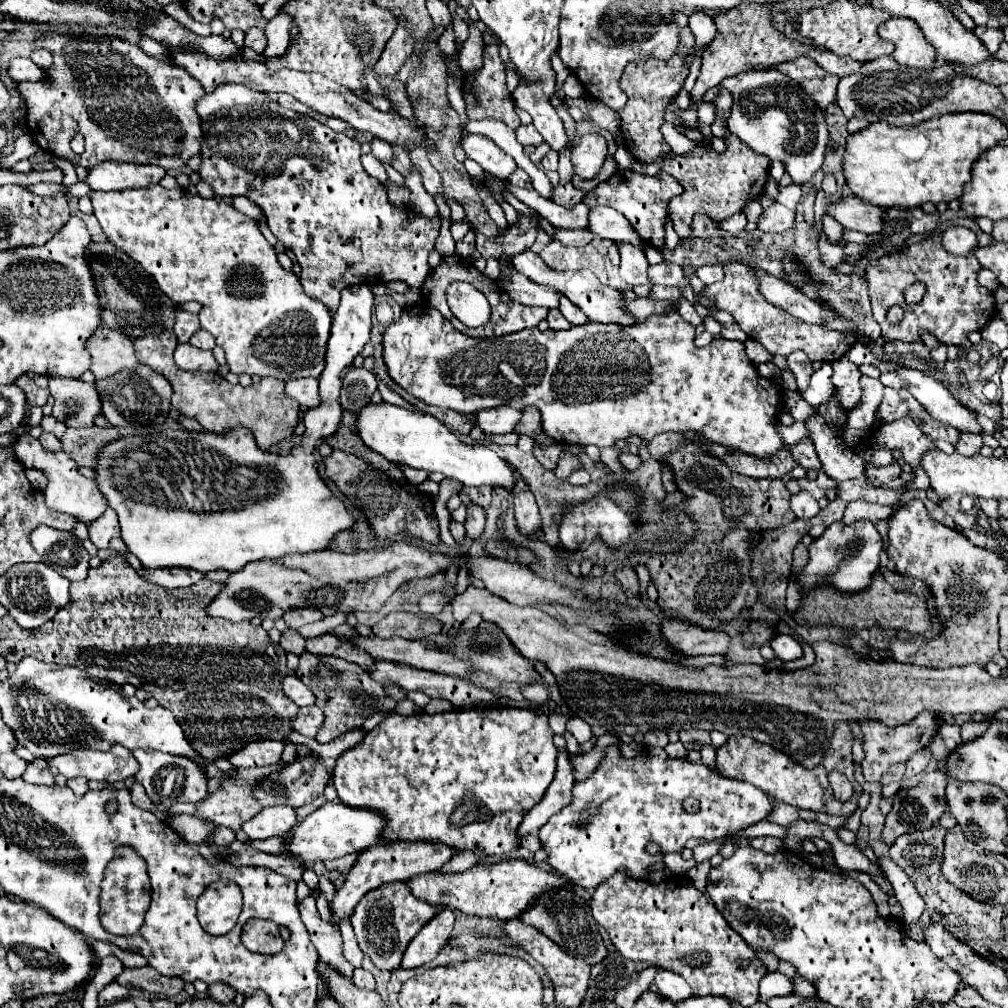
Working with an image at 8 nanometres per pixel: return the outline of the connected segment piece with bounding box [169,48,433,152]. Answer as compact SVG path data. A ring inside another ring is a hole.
M169 48L171 52L171 60L173 64L177 66L183 66L193 78L197 78L205 92L211 92L211 90L217 90L221 84L243 84L251 90L259 90L259 92L287 92L291 94L293 98L297 98L301 104L325 114L325 116L335 116L335 118L341 118L345 122L349 122L355 130L367 130L371 132L373 136L389 142L389 144L401 144L407 152L413 148L413 146L425 146L427 150L431 150L433 142L429 140L429 136L425 134L425 130L417 124L409 124L407 118L399 116L397 112L381 112L377 108L373 108L369 102L365 100L359 100L351 90L343 88L341 84L333 82L333 80L327 80L325 76L321 74L305 74L305 72L295 72L295 70L279 70L279 72L271 72L265 64L261 62L251 62L251 60L213 60L211 56L207 54L201 54L201 52L195 52L195 50L183 50L183 48Z

